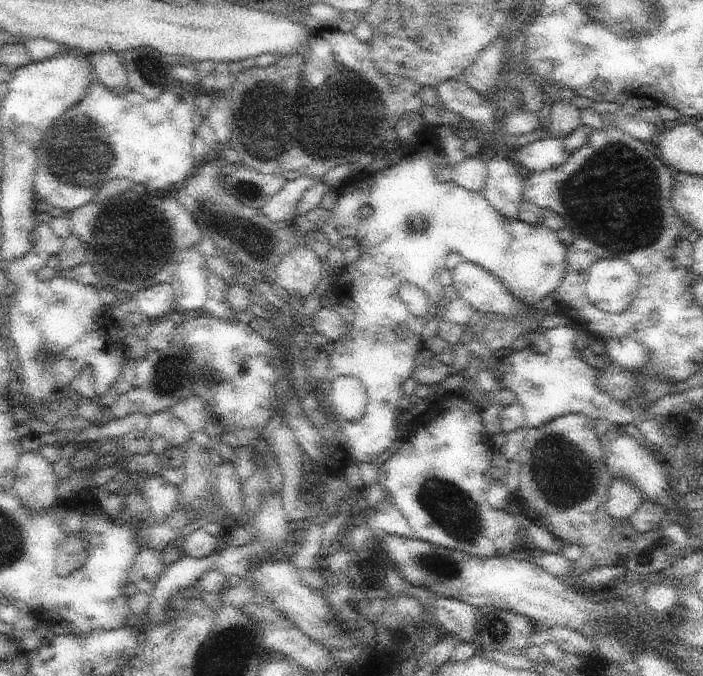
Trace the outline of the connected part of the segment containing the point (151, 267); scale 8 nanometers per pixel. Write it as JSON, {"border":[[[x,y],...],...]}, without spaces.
{"border":[[[128,189],[116,198],[106,203],[91,201],[83,207],[72,211],[63,211],[61,208],[46,206],[51,218],[66,217],[69,220],[72,232],[85,244],[85,262],[93,266],[99,276],[98,286],[108,287],[115,292],[126,292],[134,295],[142,289],[150,288],[154,284],[166,283],[171,285],[175,281],[177,264],[182,261],[181,252],[200,246],[201,228],[185,206],[176,200],[175,196],[156,196],[156,194],[138,193]]]}

